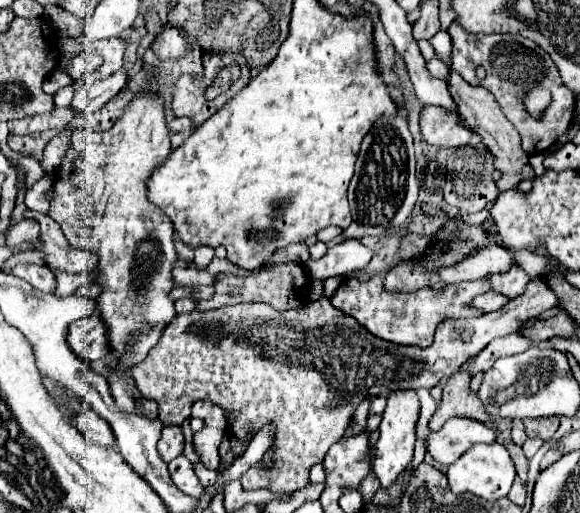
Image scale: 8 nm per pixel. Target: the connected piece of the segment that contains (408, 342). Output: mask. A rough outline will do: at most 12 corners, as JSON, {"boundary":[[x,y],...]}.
{"boundary":[[384,274],[348,278],[330,298],[370,334],[428,348],[488,280],[386,294]]}

